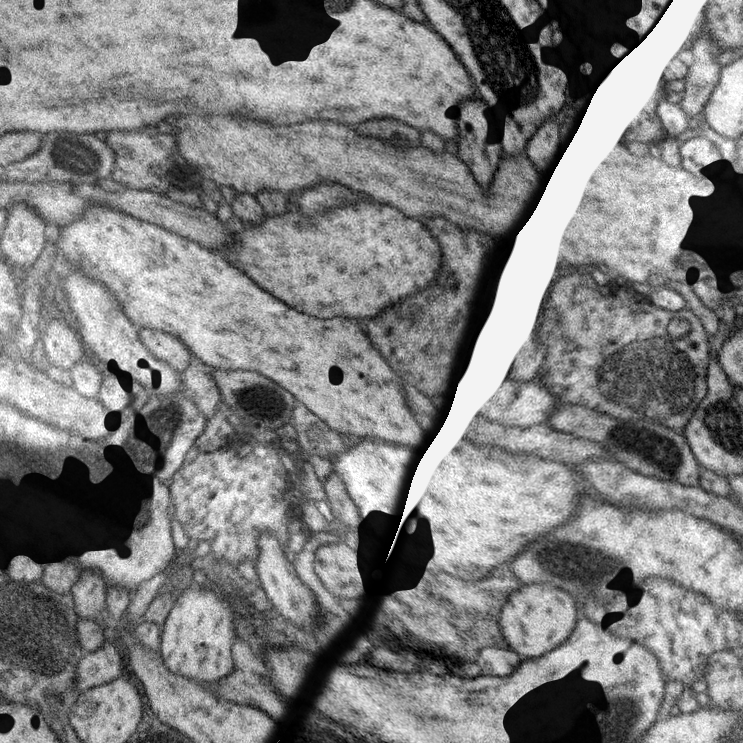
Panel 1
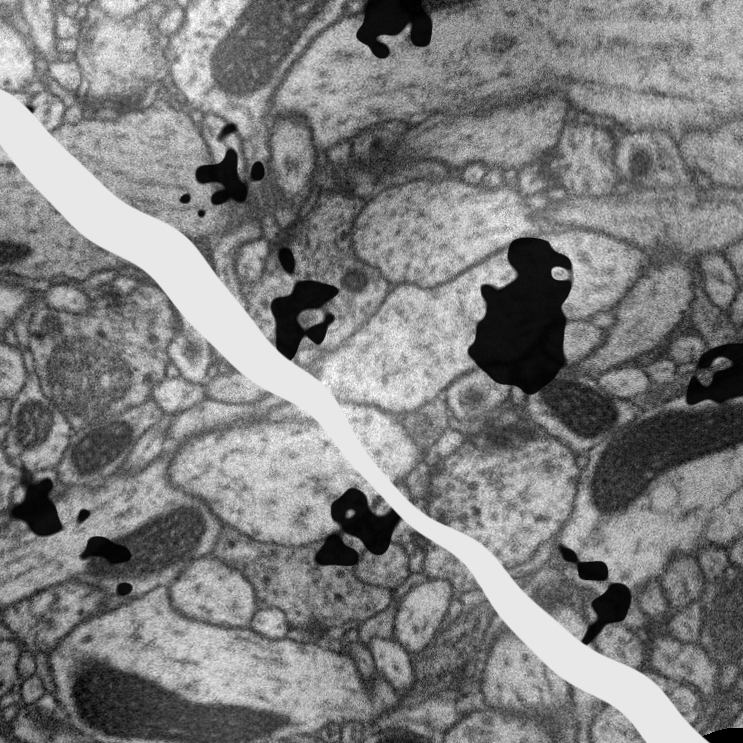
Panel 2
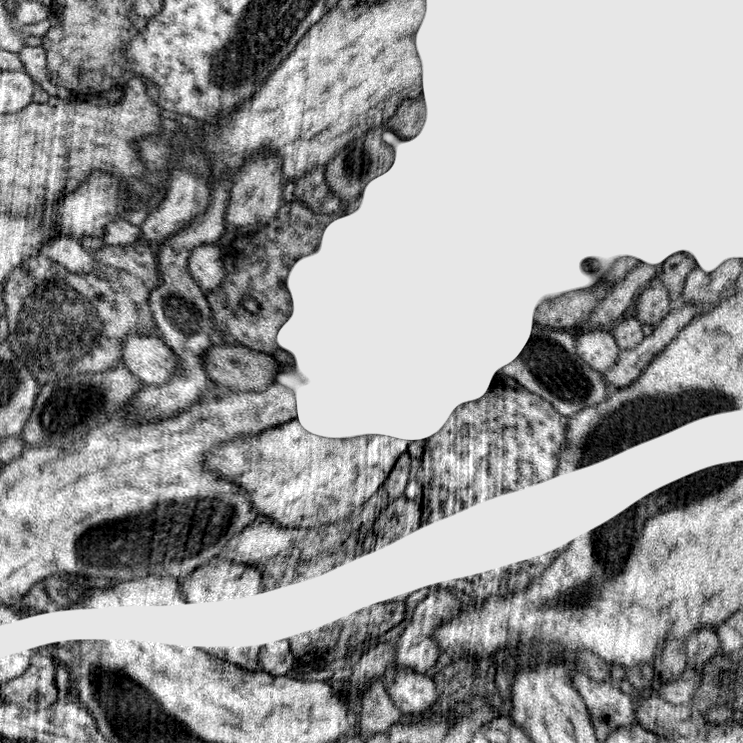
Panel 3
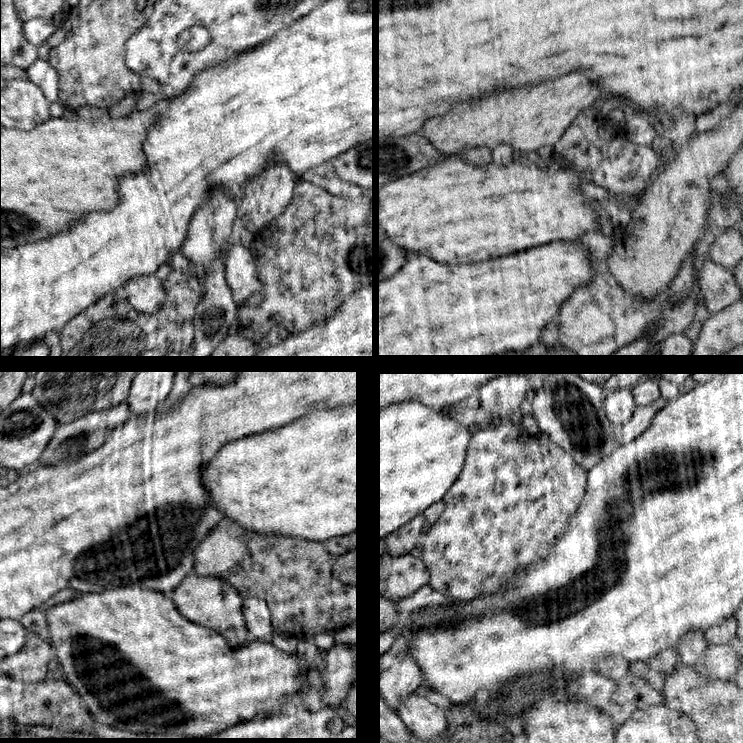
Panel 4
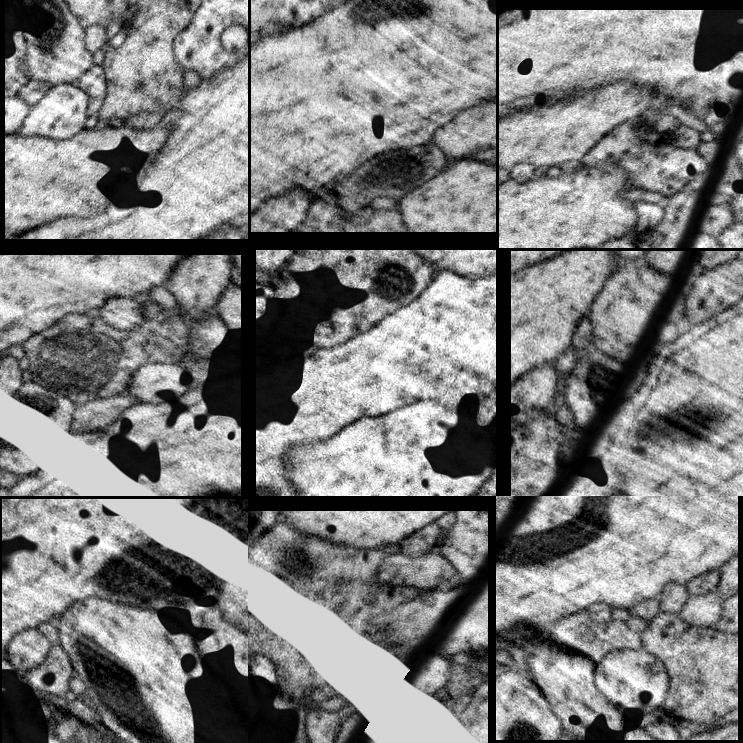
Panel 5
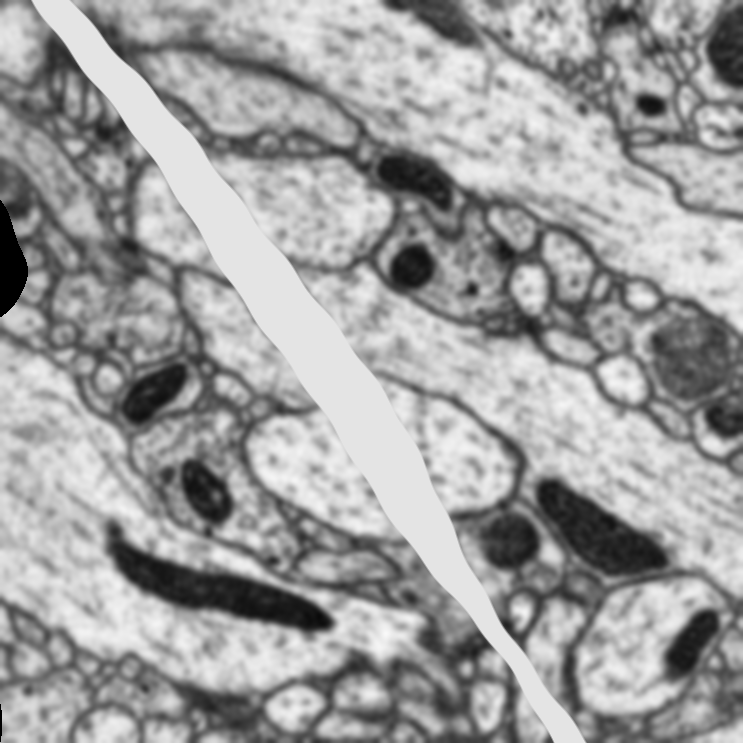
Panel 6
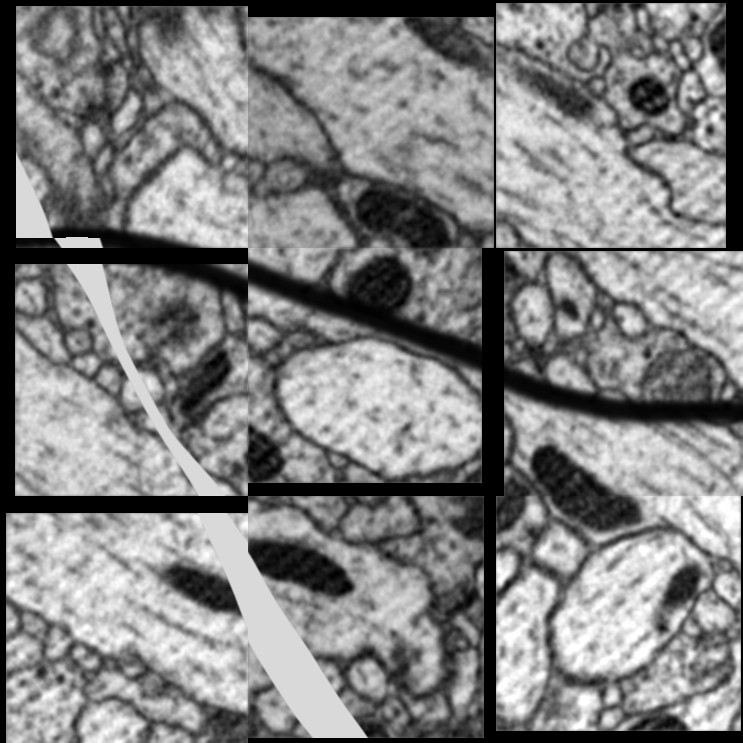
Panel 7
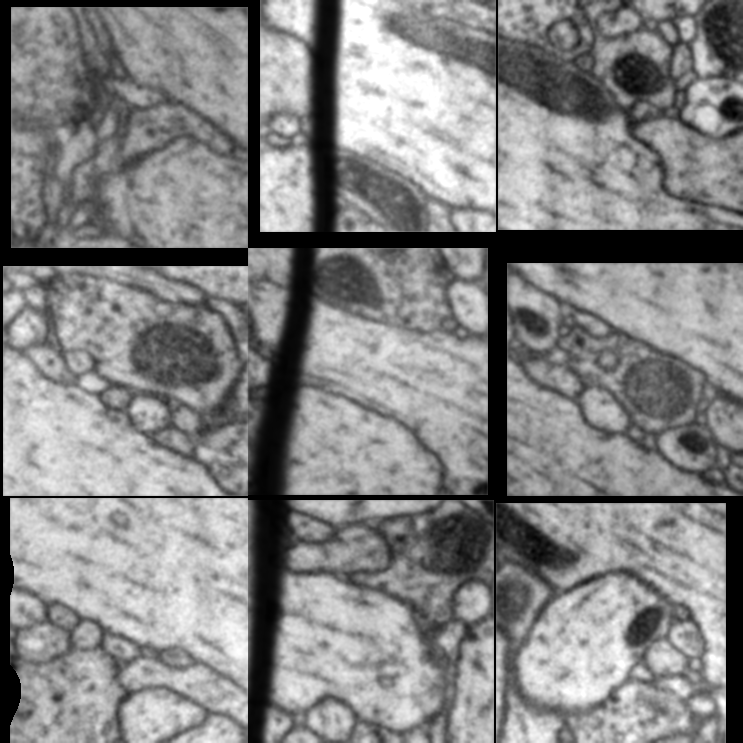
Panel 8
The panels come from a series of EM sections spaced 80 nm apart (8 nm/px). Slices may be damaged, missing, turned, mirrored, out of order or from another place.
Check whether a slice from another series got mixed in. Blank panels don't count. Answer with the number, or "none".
none

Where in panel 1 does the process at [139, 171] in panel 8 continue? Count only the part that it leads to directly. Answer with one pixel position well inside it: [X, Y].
[357, 263]

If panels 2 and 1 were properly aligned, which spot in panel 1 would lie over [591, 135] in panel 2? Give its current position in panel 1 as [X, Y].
[124, 135]

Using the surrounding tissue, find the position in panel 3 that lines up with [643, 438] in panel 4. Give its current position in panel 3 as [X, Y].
[634, 386]

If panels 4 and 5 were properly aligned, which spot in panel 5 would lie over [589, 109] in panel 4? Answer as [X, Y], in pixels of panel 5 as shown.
[628, 123]

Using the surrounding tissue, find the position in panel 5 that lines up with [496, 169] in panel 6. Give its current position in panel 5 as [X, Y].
[305, 154]

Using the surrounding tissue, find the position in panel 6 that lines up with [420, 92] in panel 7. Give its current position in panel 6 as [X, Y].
[440, 80]

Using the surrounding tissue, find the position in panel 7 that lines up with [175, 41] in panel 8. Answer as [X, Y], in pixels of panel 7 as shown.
[179, 28]

